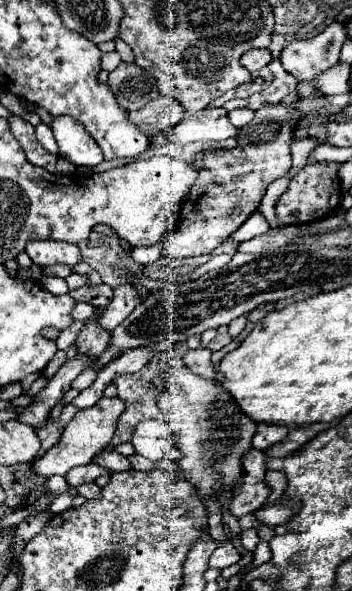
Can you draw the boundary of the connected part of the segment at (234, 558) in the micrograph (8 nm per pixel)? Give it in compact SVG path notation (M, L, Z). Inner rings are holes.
M223 543L219 545L213 555L211 555L211 561L209 561L209 567L217 567L217 569L225 569L225 567L231 567L235 563L241 561L241 551L233 545L233 543Z

